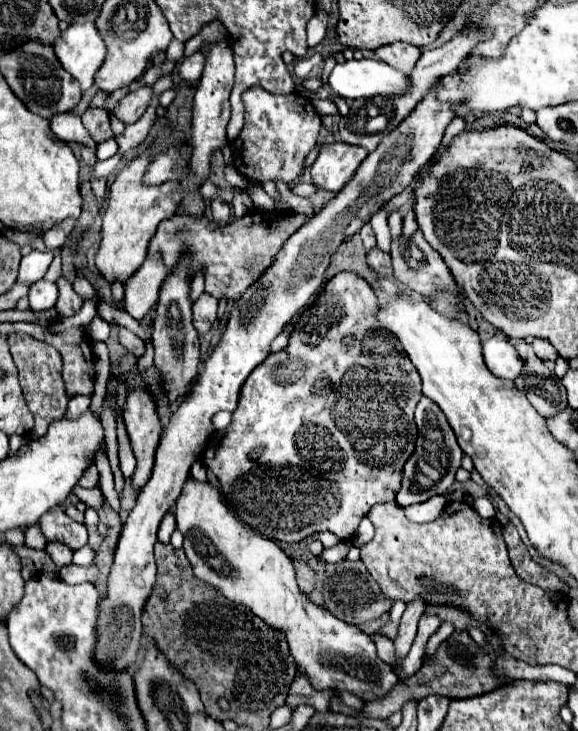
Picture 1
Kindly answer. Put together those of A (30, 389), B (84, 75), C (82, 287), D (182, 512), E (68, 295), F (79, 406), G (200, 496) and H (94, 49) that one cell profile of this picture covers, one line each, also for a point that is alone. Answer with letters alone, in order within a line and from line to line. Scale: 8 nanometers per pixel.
A
B H
C
D G
E
F

